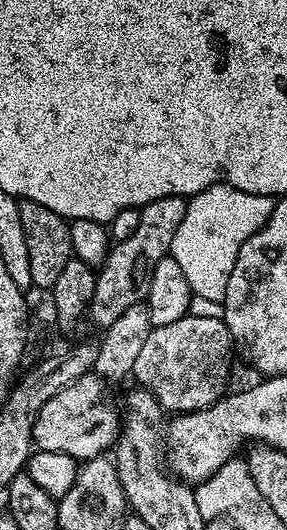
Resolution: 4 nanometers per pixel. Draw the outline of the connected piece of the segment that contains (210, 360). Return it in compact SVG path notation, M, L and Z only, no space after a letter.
M189 313L181 317L181 321L172 321L170 325L152 327L149 337L145 337L141 345L141 353L137 353L137 361L133 361L131 375L135 379L134 382L149 393L153 393L167 413L186 413L212 407L229 391L227 378L231 375L231 355L233 359L233 344L229 329L218 314L195 314Z

